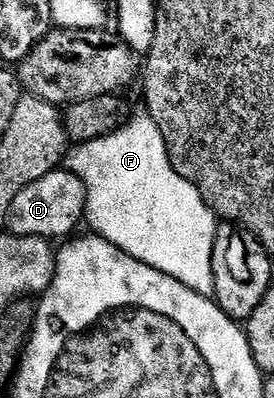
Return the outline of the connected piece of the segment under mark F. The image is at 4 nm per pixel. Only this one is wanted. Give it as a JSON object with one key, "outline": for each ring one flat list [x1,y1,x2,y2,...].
{"outline":[[139,109,128,123,126,120,105,137,78,144,70,152,69,170,83,182,87,190,85,223,91,226,88,228,94,234,123,251,129,258,168,275,191,291,202,292,206,283,208,286,217,216,199,191,188,189,186,181,171,168,159,126,147,110]]}

